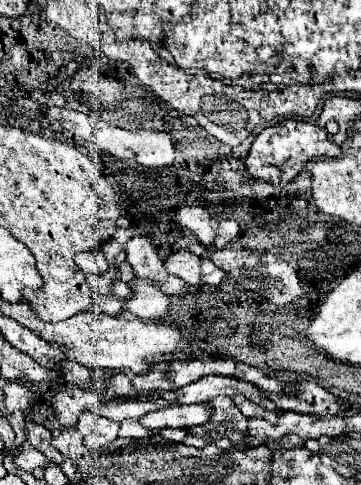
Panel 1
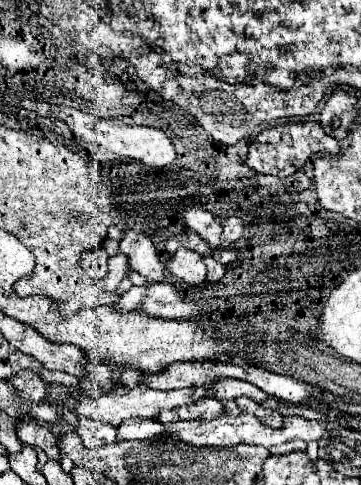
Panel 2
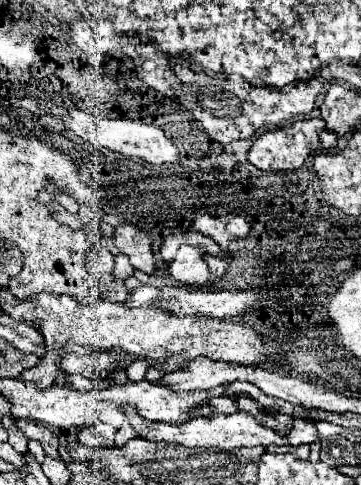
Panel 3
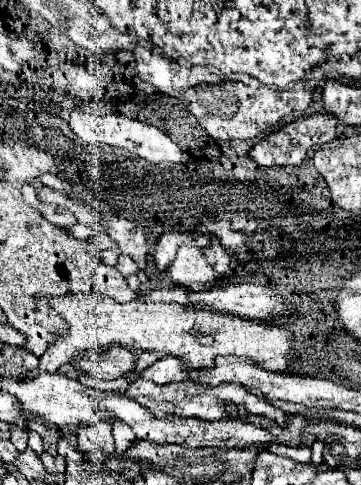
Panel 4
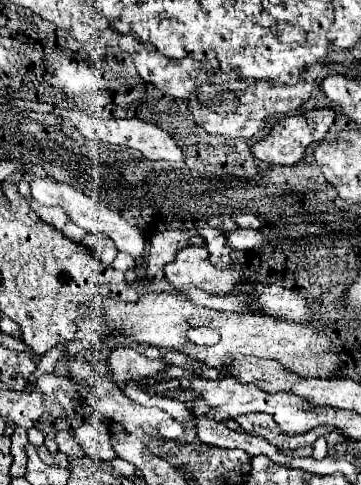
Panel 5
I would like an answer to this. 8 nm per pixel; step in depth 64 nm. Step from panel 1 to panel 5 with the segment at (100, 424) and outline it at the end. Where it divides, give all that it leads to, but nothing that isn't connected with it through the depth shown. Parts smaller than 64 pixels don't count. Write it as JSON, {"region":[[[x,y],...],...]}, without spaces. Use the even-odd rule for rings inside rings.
{"region":[[[86,420],[74,430],[76,442],[84,448],[86,454],[100,460],[114,460],[116,452],[108,442],[108,428],[104,420]]]}

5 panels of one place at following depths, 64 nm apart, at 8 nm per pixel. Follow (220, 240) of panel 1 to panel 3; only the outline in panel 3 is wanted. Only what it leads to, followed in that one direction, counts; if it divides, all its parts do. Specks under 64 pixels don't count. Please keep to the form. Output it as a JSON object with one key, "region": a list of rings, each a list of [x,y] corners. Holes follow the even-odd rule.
{"region":[[[234,216],[234,218],[228,222],[226,230],[232,232],[236,238],[246,238],[246,236],[250,234],[250,230],[252,230],[252,224],[246,222],[242,216]]]}

